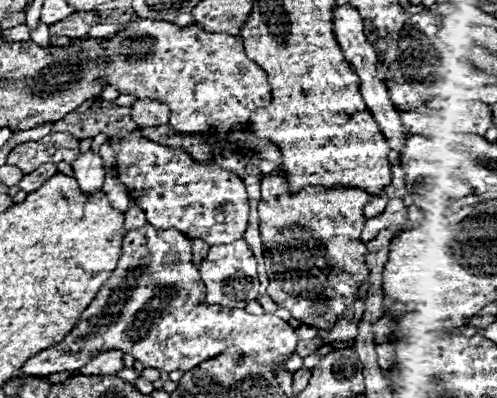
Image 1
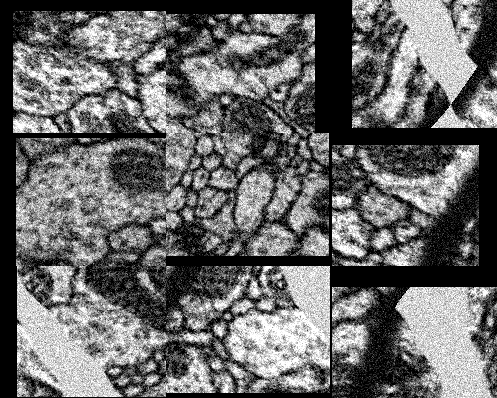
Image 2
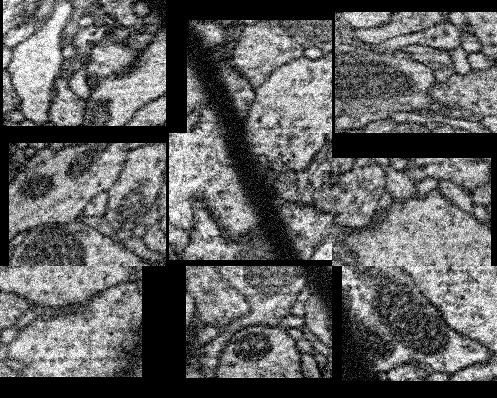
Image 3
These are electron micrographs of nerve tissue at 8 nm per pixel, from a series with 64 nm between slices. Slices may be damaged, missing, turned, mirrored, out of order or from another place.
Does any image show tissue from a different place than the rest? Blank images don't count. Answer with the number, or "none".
none

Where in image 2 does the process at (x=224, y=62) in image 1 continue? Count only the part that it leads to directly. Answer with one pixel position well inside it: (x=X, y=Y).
(x=74, y=196)

